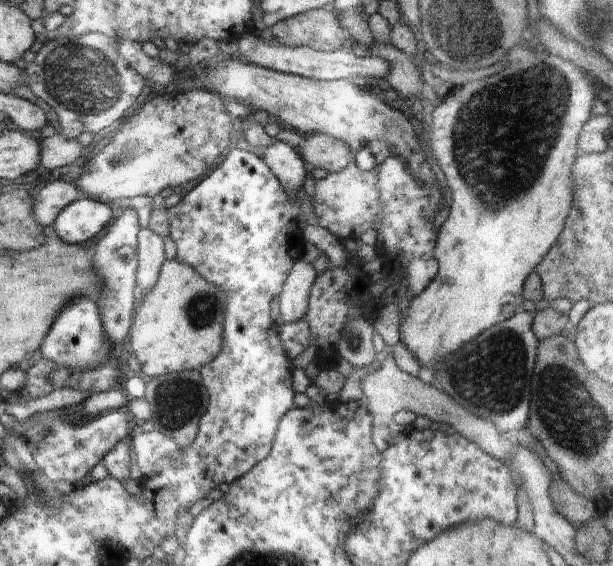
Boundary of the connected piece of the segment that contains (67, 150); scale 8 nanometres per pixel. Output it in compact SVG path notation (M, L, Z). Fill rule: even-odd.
M56 133L50 137L37 136L41 144L40 166L46 172L75 162L81 156L82 146L77 139Z

